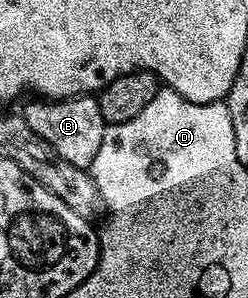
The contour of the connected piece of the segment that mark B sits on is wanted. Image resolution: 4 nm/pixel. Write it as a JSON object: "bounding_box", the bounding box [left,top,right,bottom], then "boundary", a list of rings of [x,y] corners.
{"bounding_box":[20,94,108,171],"boundary":[[[82,94],[79,98],[60,98],[57,100],[30,100],[20,110],[22,118],[40,136],[40,140],[48,140],[56,152],[60,152],[68,164],[76,164],[76,168],[89,171],[92,160],[96,160],[96,151],[104,141],[104,132],[108,123],[100,116],[100,104],[97,97]]]}

